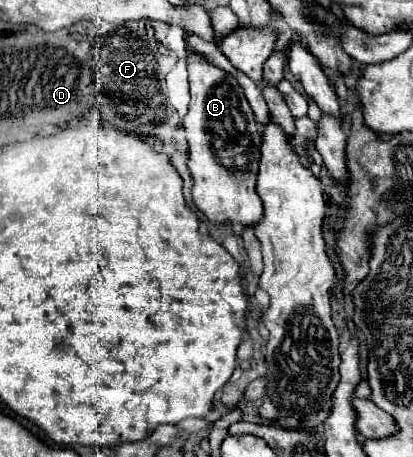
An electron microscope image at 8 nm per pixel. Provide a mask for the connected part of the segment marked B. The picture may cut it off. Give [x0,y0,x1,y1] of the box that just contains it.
[182,52,262,228]

